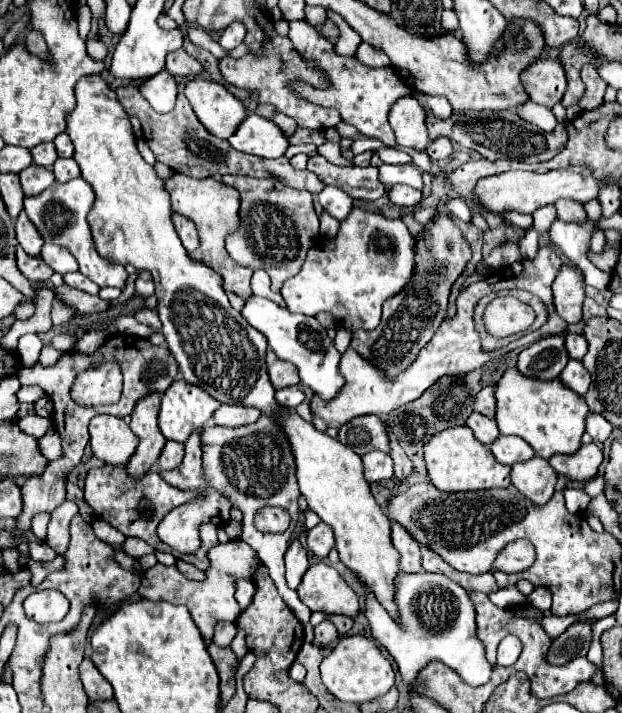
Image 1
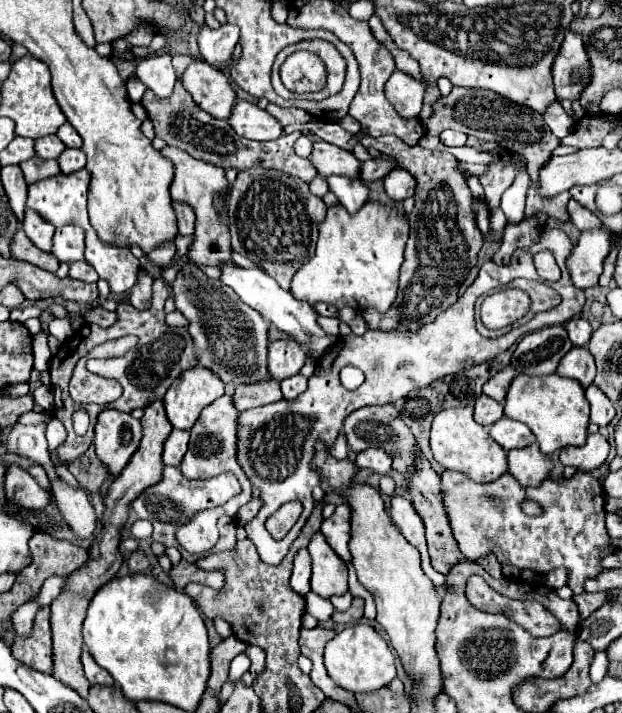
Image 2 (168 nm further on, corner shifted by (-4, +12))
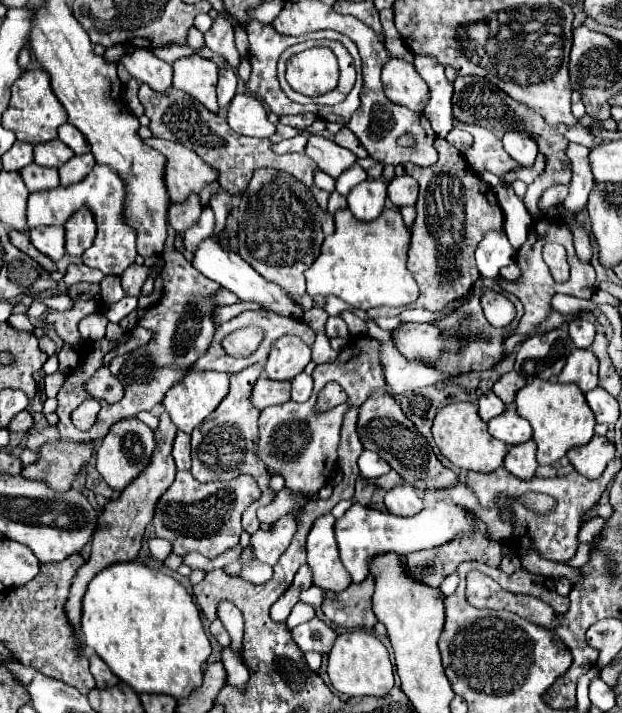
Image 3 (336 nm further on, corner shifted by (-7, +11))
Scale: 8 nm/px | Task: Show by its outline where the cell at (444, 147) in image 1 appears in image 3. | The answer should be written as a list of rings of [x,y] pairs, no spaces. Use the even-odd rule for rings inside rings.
[[[453,129],[449,135],[447,135],[447,141],[451,143],[451,145],[455,145],[461,153],[465,153],[469,147],[471,147],[471,143],[473,143],[473,137],[467,133],[467,131],[461,131],[461,129]]]

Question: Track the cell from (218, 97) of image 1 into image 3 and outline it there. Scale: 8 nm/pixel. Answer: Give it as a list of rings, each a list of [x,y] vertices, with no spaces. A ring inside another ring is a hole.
[[[199,55],[181,57],[173,63],[173,87],[189,93],[213,113],[219,111],[215,95],[217,75],[219,67],[211,59],[203,59]]]

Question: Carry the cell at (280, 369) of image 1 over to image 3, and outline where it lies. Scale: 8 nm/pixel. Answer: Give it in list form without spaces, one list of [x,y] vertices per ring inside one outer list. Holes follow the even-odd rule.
[[[295,335],[279,337],[269,353],[265,371],[271,379],[285,381],[299,375],[311,361],[311,349]]]

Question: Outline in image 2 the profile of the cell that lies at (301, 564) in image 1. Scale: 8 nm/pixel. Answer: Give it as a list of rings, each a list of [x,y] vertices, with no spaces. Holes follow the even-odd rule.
[[[306,548],[296,552],[294,556],[294,568],[292,568],[292,578],[290,586],[294,592],[306,596],[310,592],[310,554]]]

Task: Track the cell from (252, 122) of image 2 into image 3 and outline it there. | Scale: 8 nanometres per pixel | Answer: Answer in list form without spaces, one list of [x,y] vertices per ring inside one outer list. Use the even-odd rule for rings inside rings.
[[[237,93],[233,97],[227,111],[227,123],[239,135],[271,137],[275,133],[275,125],[269,123],[263,103],[249,93]]]

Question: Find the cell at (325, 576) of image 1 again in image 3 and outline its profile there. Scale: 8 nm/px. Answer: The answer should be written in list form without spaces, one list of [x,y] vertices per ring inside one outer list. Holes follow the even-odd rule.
[[[319,517],[307,535],[307,565],[313,573],[313,585],[327,591],[343,591],[351,583],[347,569],[343,567],[335,541],[335,517]]]

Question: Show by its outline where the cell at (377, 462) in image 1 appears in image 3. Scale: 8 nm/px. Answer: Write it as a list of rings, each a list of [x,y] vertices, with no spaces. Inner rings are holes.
[[[363,451],[361,457],[359,457],[359,471],[365,479],[375,479],[375,477],[381,477],[385,473],[389,473],[389,465],[387,461],[383,461],[383,457],[379,457],[377,453],[373,451]]]

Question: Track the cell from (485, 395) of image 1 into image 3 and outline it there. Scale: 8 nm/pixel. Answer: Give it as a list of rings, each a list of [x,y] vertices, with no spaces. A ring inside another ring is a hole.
[[[511,371],[511,373],[505,373],[505,375],[493,385],[493,391],[495,391],[495,395],[499,395],[499,399],[501,399],[507,407],[511,407],[513,401],[515,401],[517,389],[521,389],[521,387],[525,387],[525,385],[527,385],[527,379],[523,379],[519,373]]]

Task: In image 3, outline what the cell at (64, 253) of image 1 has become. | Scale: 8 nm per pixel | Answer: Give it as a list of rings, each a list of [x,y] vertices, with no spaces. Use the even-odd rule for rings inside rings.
[[[83,207],[77,213],[73,213],[73,217],[67,221],[65,229],[67,229],[67,235],[65,235],[67,253],[73,257],[81,257],[83,251],[93,245],[95,233],[97,233],[97,225],[95,225],[91,209]]]

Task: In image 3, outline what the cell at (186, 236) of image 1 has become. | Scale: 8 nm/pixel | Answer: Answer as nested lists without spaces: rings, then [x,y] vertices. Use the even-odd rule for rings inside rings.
[[[191,193],[191,197],[187,197],[187,201],[183,203],[169,205],[169,225],[177,233],[183,233],[185,229],[193,227],[199,221],[199,215],[201,215],[201,201],[197,193]]]

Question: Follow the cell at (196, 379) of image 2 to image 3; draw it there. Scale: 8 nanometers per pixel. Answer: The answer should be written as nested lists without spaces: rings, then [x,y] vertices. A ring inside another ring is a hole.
[[[189,371],[181,381],[177,381],[165,395],[163,405],[165,411],[171,415],[171,421],[177,425],[179,431],[191,433],[197,425],[201,425],[213,411],[215,407],[223,401],[229,389],[229,375],[217,373],[217,371]]]

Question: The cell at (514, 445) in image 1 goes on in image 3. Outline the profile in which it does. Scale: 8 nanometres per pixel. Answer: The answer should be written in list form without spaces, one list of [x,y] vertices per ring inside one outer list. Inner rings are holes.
[[[507,407],[501,417],[493,417],[487,423],[487,427],[489,427],[489,433],[495,439],[499,439],[507,445],[517,445],[517,443],[529,441],[531,435],[533,435],[529,421],[519,417],[515,407]]]

